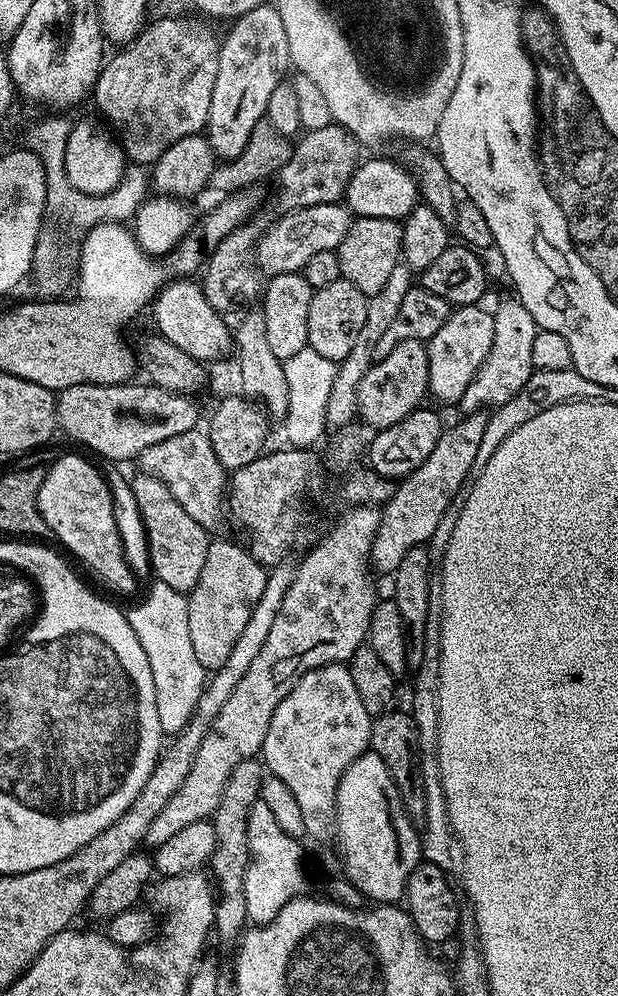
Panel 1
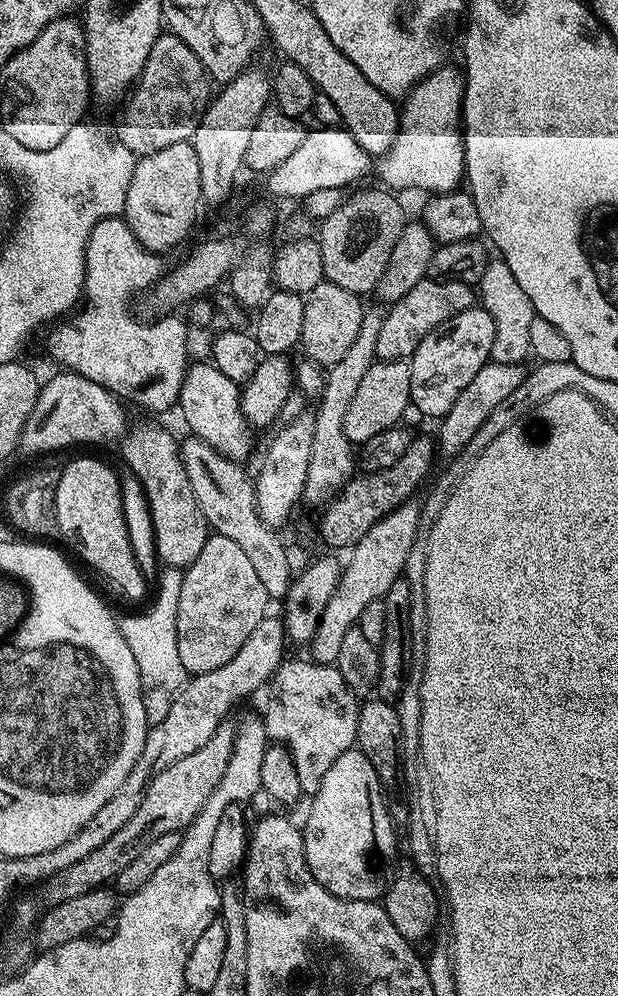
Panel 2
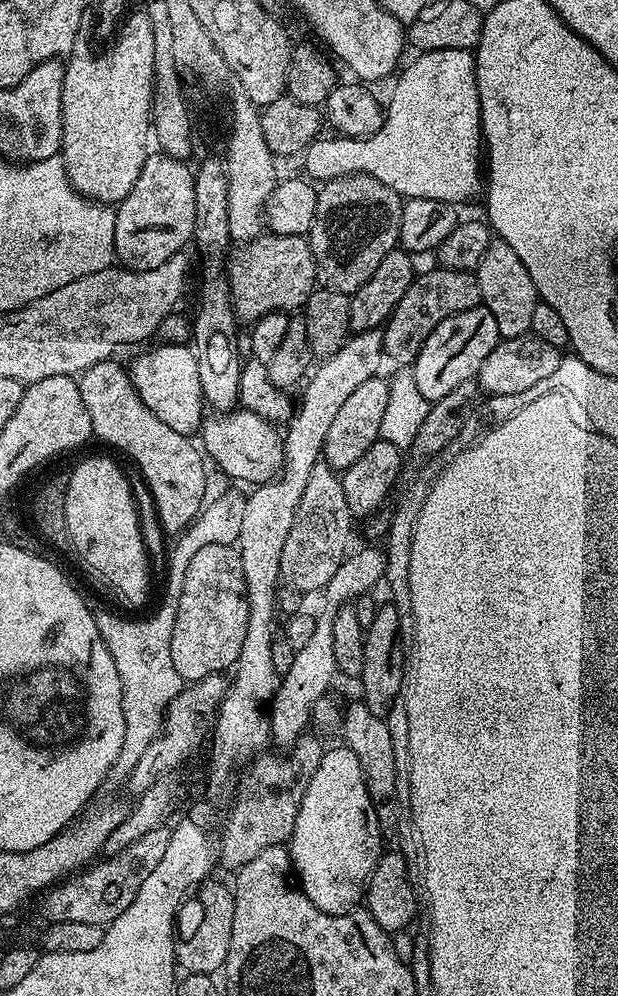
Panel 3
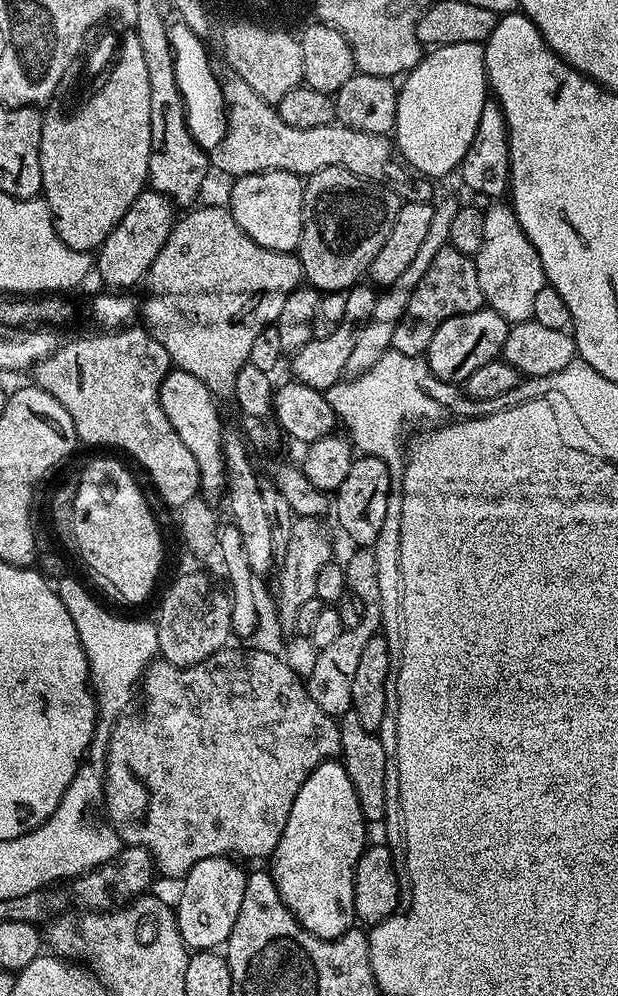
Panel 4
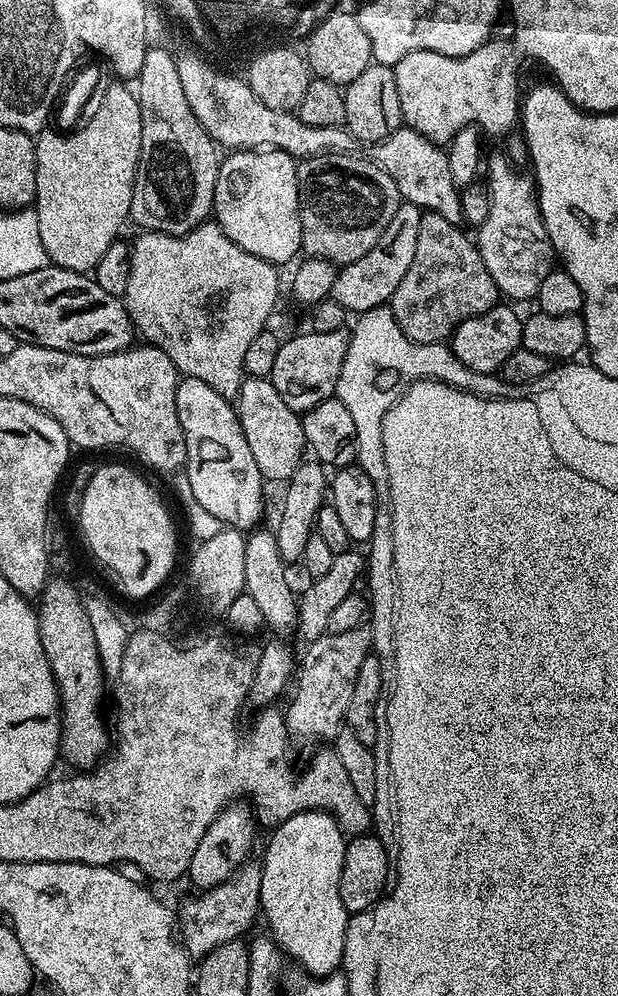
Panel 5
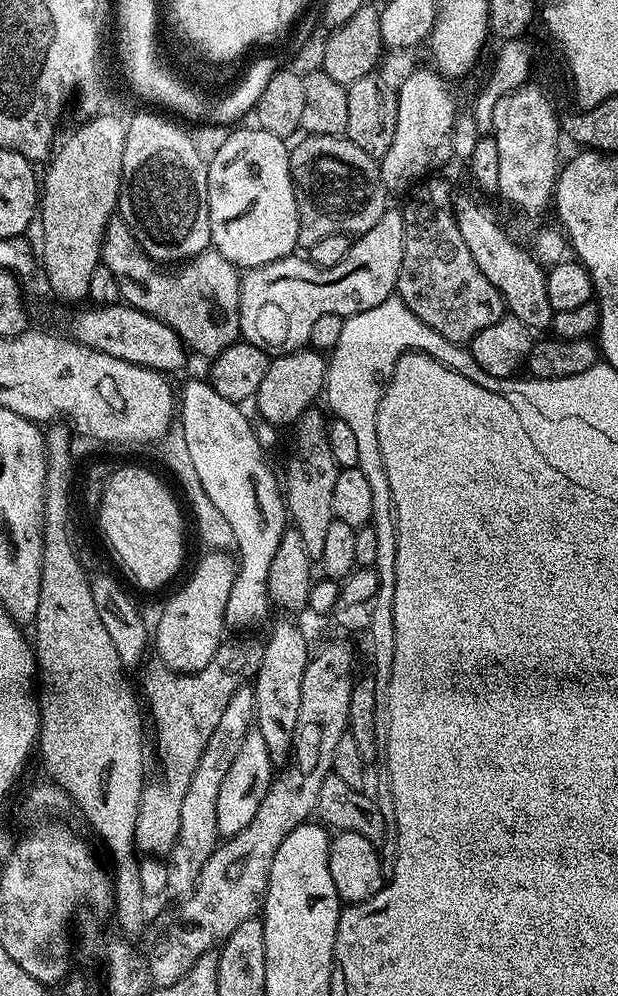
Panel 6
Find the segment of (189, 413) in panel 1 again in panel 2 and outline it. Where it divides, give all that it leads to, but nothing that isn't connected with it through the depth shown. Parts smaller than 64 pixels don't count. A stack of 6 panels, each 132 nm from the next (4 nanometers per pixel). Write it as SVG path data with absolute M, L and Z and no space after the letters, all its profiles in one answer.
M67 370L57 373L40 385L36 405L22 430L20 448L28 452L56 452L59 448L72 448L75 444L119 441L126 432L125 405L111 392L98 386L98 382L90 382L90 378L82 378L77 372Z

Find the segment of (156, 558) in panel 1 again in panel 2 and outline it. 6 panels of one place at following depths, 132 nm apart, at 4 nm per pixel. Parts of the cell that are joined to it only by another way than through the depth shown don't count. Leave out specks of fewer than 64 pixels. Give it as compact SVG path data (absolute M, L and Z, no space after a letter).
M144 424L131 432L132 429L123 437L120 452L124 455L123 463L144 486L159 563L183 570L194 562L194 558L198 558L202 546L206 546L210 529L194 498L194 490L190 490L190 478L186 478L180 457L180 444L166 429L156 424Z

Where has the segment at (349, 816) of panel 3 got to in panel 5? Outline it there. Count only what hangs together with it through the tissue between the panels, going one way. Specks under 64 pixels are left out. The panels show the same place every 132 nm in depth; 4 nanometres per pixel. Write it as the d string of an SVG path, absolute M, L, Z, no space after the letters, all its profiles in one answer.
M309 810L294 814L286 822L276 825L274 831L269 836L272 837L268 840L268 849L264 852L264 860L262 859L262 886L260 887L260 907L262 909L263 919L264 916L268 919L269 929L267 928L267 931L270 933L272 939L276 941L276 945L283 950L285 956L303 968L307 975L317 978L331 976L341 967L344 958L344 943L346 942L346 930L348 929L348 917L350 915L346 910L346 906L342 906L342 894L340 893L346 833L340 829L335 816L331 812Z

